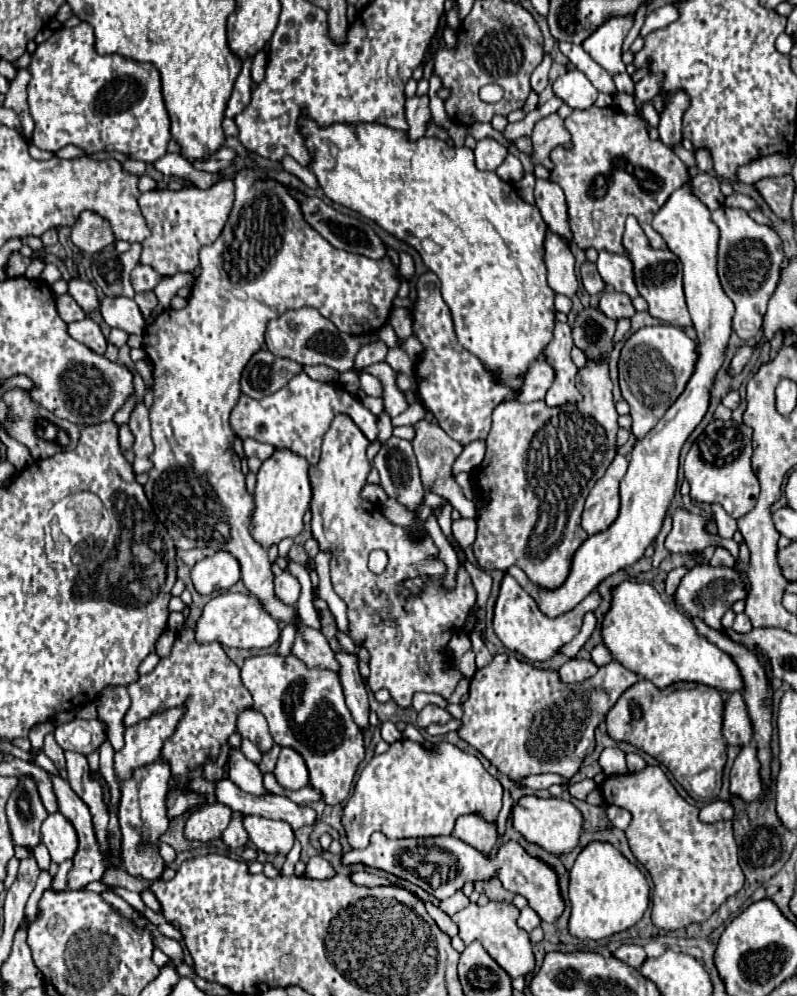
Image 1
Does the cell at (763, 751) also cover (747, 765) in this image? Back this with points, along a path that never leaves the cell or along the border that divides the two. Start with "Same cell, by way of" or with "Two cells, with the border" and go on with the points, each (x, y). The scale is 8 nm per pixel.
Two cells, with the border (753, 743), (756, 745), (757, 748), (757, 759), (760, 763), (760, 776), (765, 791)

